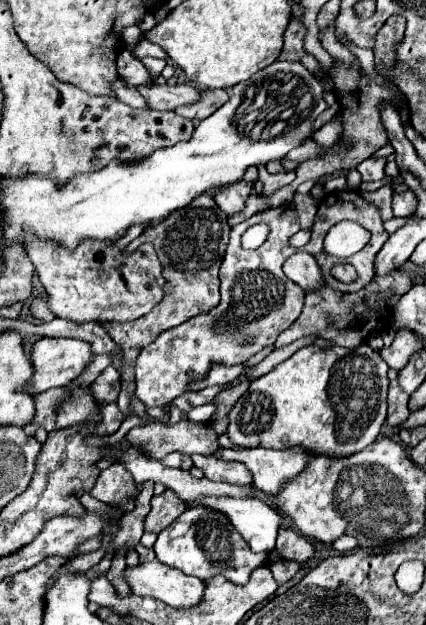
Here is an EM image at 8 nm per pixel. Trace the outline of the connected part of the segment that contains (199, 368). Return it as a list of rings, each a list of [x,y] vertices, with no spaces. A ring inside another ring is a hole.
[[[290,206],[256,212],[232,228],[220,266],[220,304],[162,332],[148,348],[142,348],[136,358],[136,396],[146,406],[168,406],[174,398],[188,392],[190,384],[206,378],[212,362],[224,366],[246,362],[264,346],[274,344],[278,334],[300,316],[304,290],[282,272],[284,260],[294,252],[288,238],[300,229],[297,213]],[[260,222],[270,228],[266,242],[258,250],[244,250],[240,242],[242,234]],[[244,336],[252,336],[252,344],[244,344]]]

